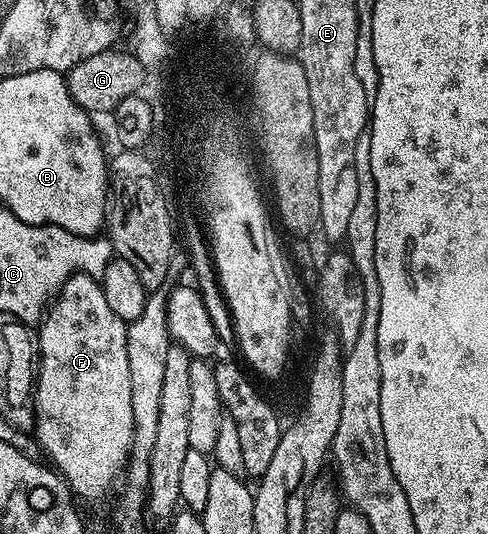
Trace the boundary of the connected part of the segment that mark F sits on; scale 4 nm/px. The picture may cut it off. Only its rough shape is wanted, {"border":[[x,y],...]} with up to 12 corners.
{"border":[[72,274],[35,334],[35,441],[85,502],[129,465],[126,325]]}

